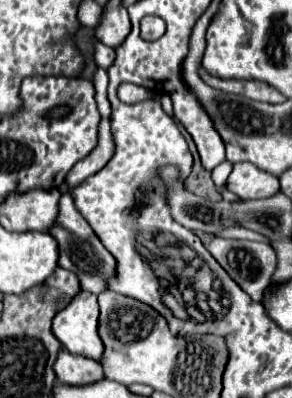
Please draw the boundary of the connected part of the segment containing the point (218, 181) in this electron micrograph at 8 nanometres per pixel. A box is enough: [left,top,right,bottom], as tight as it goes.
[212,161,236,199]

